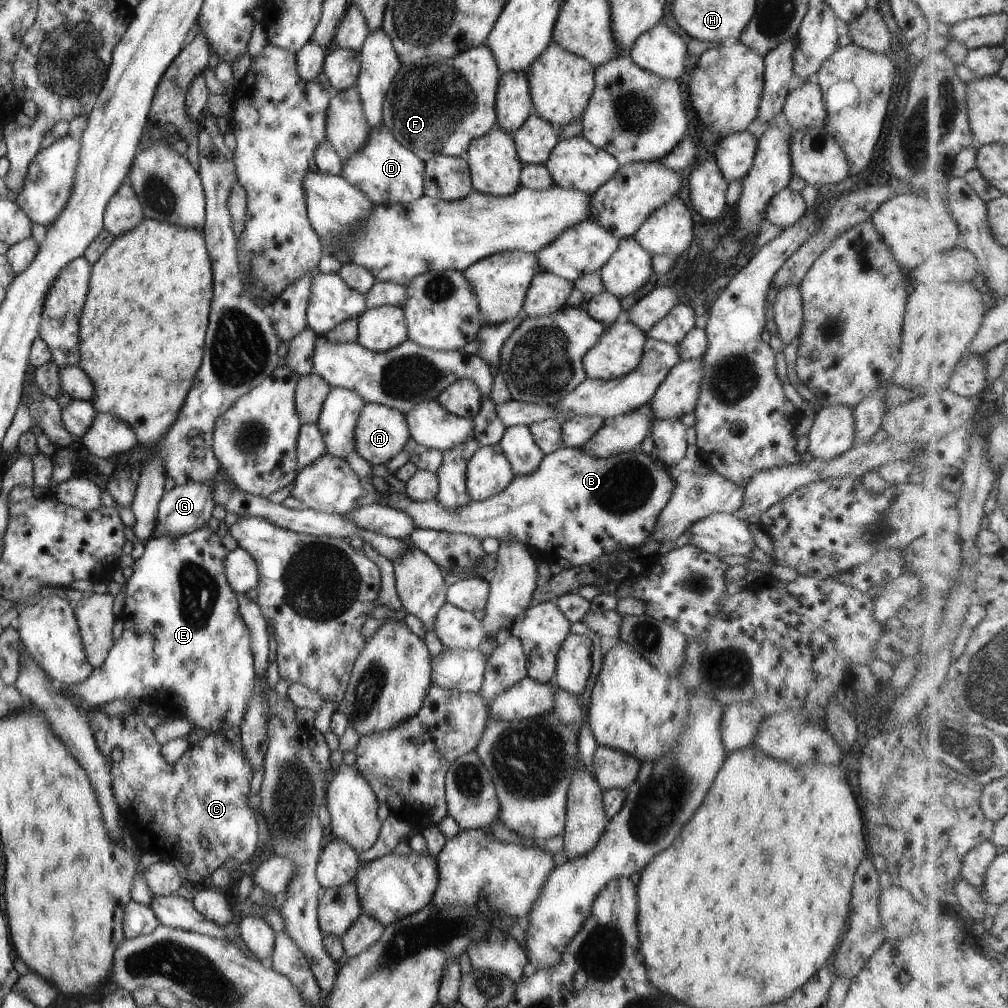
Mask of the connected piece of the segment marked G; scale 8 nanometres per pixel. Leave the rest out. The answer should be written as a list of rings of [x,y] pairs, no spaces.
[[[211,480],[177,484],[164,492],[158,503],[153,536],[181,536],[208,524],[214,509]]]

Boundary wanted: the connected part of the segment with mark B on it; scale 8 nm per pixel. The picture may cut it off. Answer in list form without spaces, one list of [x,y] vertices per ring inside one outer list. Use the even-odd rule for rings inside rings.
[[[562,447],[554,452],[544,455],[537,464],[537,468],[528,474],[514,476],[510,484],[503,488],[499,494],[489,496],[481,501],[469,501],[463,508],[441,508],[437,500],[413,502],[404,492],[395,492],[392,488],[381,495],[378,504],[395,508],[405,512],[413,518],[413,524],[421,529],[434,529],[447,533],[459,533],[473,536],[479,540],[493,537],[497,540],[511,538],[519,544],[533,549],[551,552],[555,548],[565,548],[569,554],[571,567],[591,564],[599,556],[632,550],[643,544],[651,536],[659,512],[669,501],[675,486],[675,479],[671,470],[665,464],[651,460],[647,454],[640,451],[621,452],[608,458],[597,458],[589,452],[583,452],[580,447]]]

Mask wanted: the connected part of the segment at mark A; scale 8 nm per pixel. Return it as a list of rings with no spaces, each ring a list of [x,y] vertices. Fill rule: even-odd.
[[[375,403],[361,408],[355,422],[355,451],[371,467],[395,457],[409,438],[403,413]]]

